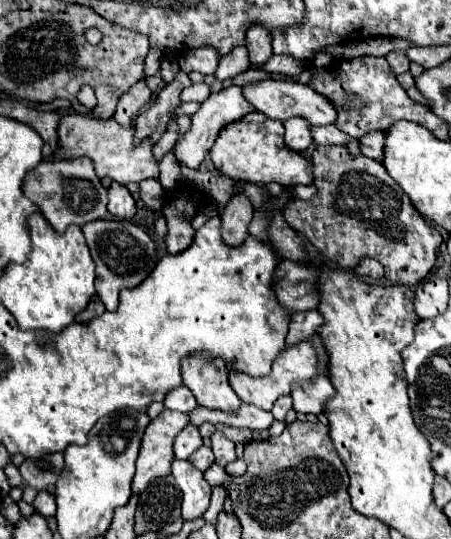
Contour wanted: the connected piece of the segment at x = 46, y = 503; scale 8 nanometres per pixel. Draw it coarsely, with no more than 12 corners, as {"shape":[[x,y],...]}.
{"shape":[[39,492],[33,506],[43,518],[57,512],[55,496]]}

